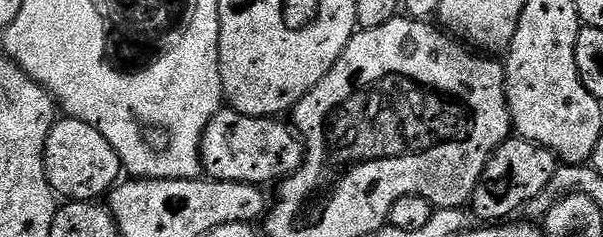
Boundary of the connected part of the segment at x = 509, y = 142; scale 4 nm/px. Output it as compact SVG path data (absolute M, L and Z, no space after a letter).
M521 137L507 139L495 149L494 156L486 163L484 173L476 185L472 200L473 214L477 218L479 215L482 221L509 220L513 211L521 212L525 202L531 201L548 185L559 166L558 156L539 143L531 143Z

